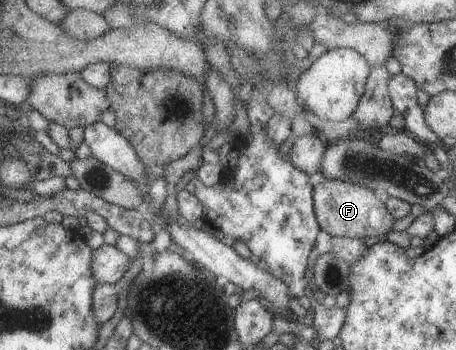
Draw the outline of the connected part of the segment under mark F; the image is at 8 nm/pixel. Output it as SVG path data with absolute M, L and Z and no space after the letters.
M316 178L312 187L312 203L318 227L331 237L379 238L391 231L396 220L372 190L340 180Z

